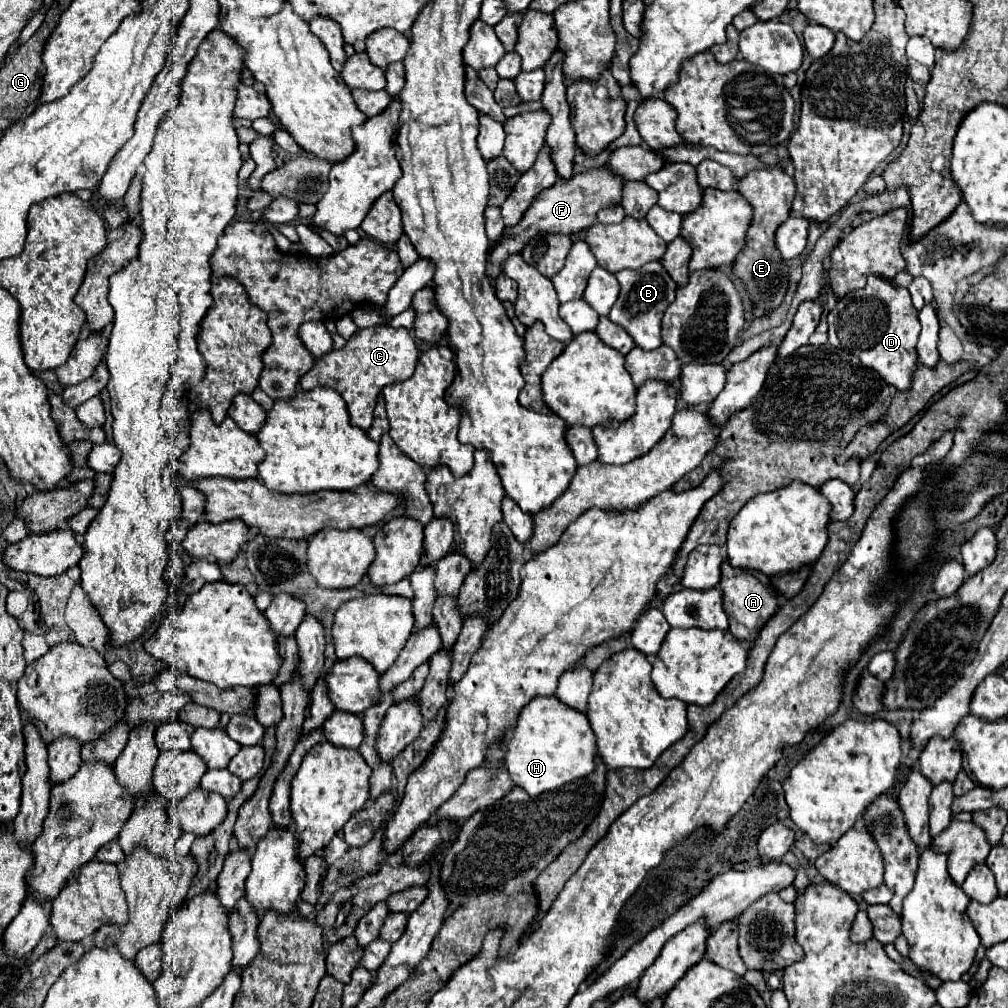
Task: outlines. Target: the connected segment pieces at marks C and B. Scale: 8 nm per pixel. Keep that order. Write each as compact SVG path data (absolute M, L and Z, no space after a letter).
M389 324L361 328L341 350L331 350L321 358L317 358L315 366L309 370L309 374L301 378L299 386L301 390L313 390L319 386L337 390L347 404L351 424L361 430L369 430L373 422L377 396L387 384L395 384L411 378L417 358L419 358L419 350L409 330L393 328Z
M649 262L641 266L641 270L621 270L621 274L617 274L617 280L621 292L609 312L609 320L621 326L641 350L655 350L661 346L661 318L667 306L675 300L677 284L669 278L661 262Z

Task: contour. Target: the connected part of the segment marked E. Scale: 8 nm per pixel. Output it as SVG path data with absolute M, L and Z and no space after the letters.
M767 166L761 170L753 170L751 174L747 174L747 178L739 180L737 192L753 208L753 220L745 236L745 248L737 254L731 272L745 284L747 294L753 302L755 316L769 316L783 302L789 288L789 272L785 260L777 250L775 230L789 218L791 202L795 196L795 182L779 166Z

